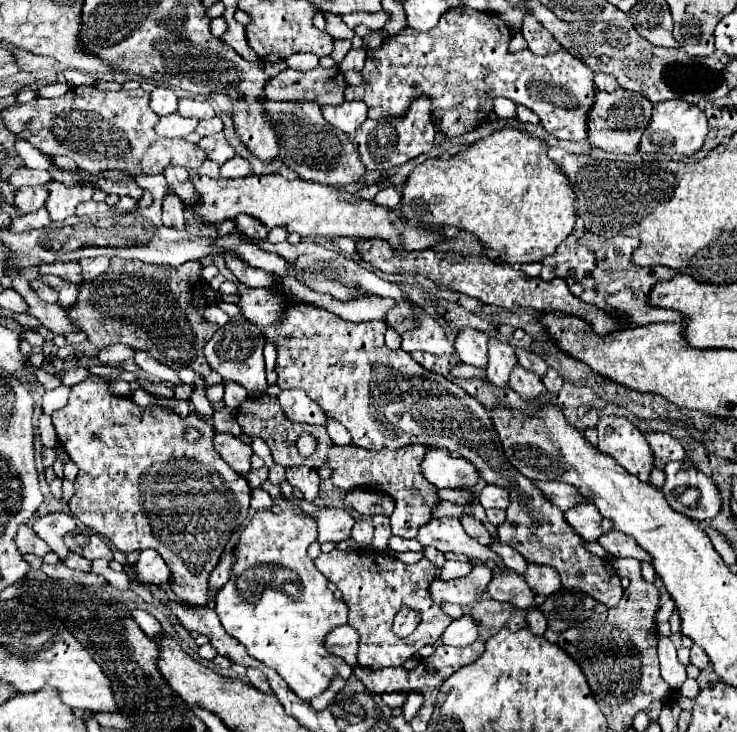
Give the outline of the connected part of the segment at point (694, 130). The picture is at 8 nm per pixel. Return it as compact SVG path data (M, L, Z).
M668 100L654 106L652 120L640 140L640 152L660 152L668 156L692 156L696 154L708 134L708 120L704 112L690 102L684 100Z

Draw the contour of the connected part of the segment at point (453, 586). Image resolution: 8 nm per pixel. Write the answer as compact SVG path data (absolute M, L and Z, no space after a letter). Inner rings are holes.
M474 566L466 578L458 580L434 580L430 594L436 604L454 602L460 606L470 606L486 596L486 586L492 580L492 570L488 566Z

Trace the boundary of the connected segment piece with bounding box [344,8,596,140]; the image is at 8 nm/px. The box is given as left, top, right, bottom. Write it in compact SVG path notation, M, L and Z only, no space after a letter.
M450 8L442 14L438 26L430 32L404 28L402 34L394 38L394 42L386 40L386 44L382 44L380 48L366 50L368 56L362 76L368 84L359 87L347 86L344 96L348 101L366 102L368 118L374 120L384 116L404 116L416 98L426 96L430 98L434 126L448 138L476 130L490 118L494 98L504 96L536 112L544 130L548 130L558 140L584 140L588 136L588 112L594 106L596 94L594 72L566 50L560 50L550 56L536 56L530 50L510 52L508 44L510 28L504 20L500 20L500 16L494 16L490 12L478 12L472 8Z

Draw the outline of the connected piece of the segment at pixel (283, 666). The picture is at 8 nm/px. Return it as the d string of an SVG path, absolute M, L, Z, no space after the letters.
M270 510L256 512L256 516L242 532L238 546L234 548L234 554L238 558L234 564L234 576L216 594L216 614L224 630L240 644L244 644L250 656L274 668L286 680L292 692L302 700L312 700L314 696L326 692L334 676L348 680L352 674L352 666L348 666L344 658L334 656L324 648L324 638L328 632L332 632L336 626L346 624L348 606L346 602L334 600L332 592L326 588L324 574L318 572L312 558L308 556L306 550L314 540L316 524L312 522L312 516L302 516L294 510L284 510L280 514L274 514Z

